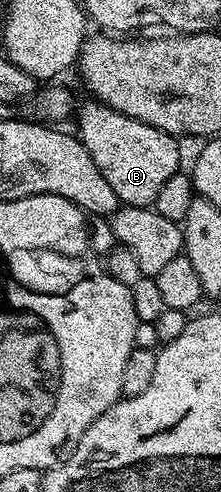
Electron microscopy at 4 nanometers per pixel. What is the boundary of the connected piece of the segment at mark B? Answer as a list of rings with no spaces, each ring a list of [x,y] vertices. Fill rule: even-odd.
[[[89,100],[77,107],[76,119],[78,118],[77,137],[81,138],[84,148],[88,148],[88,156],[100,168],[100,176],[108,180],[112,192],[116,192],[119,203],[124,206],[148,206],[153,207],[160,188],[174,174],[179,173],[182,162],[182,150],[178,147],[179,139],[173,134],[164,132],[160,128],[152,128],[140,120],[132,120],[112,108],[102,105],[97,100]]]

